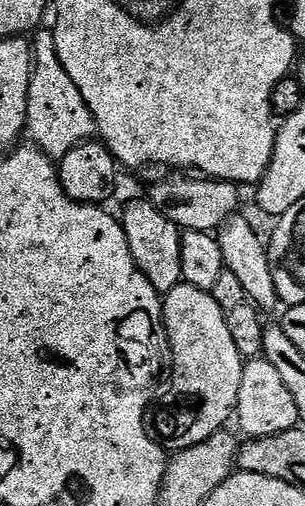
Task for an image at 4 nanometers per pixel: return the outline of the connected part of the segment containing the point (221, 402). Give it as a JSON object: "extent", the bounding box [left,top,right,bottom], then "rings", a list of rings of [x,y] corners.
{"extent":[150,284,246,452],"rings":[[[187,284],[175,286],[163,295],[164,327],[172,349],[172,398],[176,402],[196,402],[196,410],[160,410],[151,415],[150,433],[161,446],[175,452],[194,444],[202,444],[219,430],[225,429],[236,413],[238,388],[242,388],[242,372],[246,359],[238,352],[230,328],[222,316],[222,308],[214,296],[202,288]]]}

